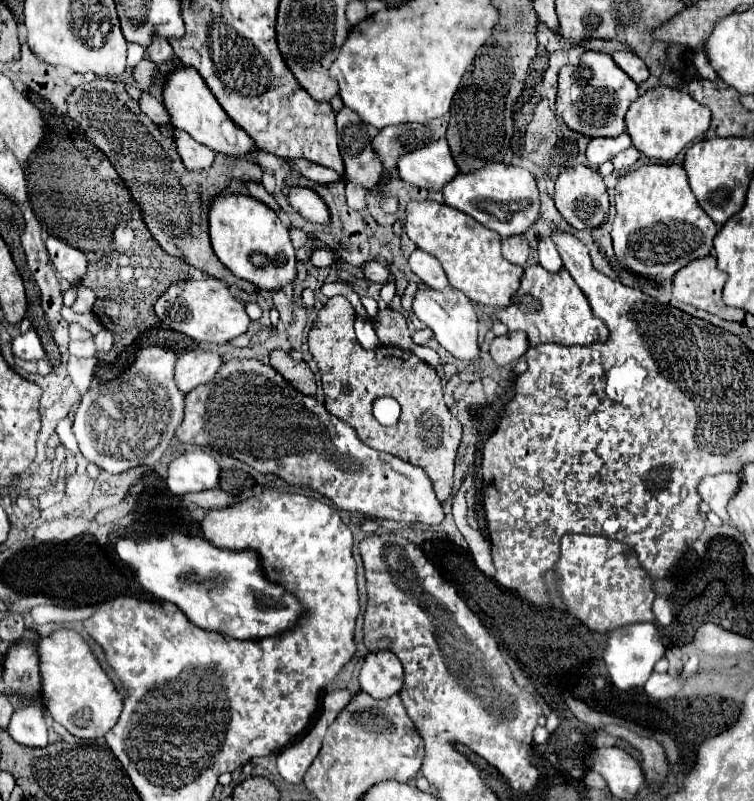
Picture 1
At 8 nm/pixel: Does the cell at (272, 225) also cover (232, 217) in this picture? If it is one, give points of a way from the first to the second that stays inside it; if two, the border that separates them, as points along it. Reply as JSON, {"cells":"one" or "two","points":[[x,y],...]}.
{"cells":"one","points":[[252,220]]}

